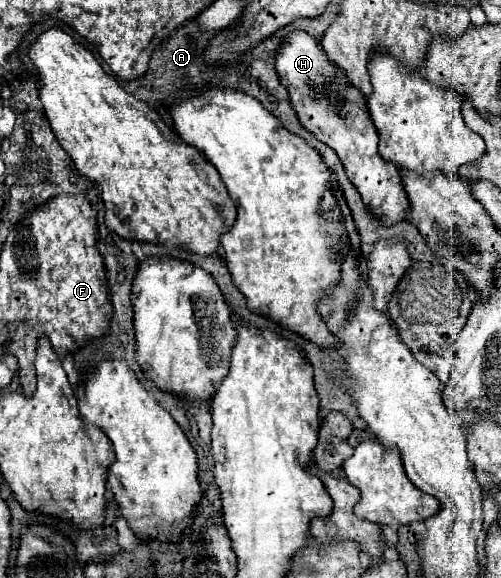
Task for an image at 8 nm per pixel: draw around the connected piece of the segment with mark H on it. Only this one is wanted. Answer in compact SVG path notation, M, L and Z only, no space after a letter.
M303 30L291 32L281 44L275 70L281 78L281 84L289 92L291 106L301 124L313 132L317 140L325 142L337 152L341 164L345 166L347 178L357 186L365 206L369 206L369 210L373 210L373 214L381 218L385 226L403 220L405 212L409 210L409 200L401 186L401 168L397 168L393 162L387 162L377 152L379 138L363 94L359 88L351 86L345 72L327 58L319 40Z

